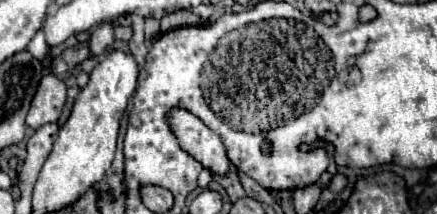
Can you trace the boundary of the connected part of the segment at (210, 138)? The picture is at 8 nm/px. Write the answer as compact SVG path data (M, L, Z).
M173 110L169 114L169 124L179 138L181 148L189 152L195 160L199 160L203 168L219 176L225 176L229 172L231 162L225 144L197 116L187 110Z

